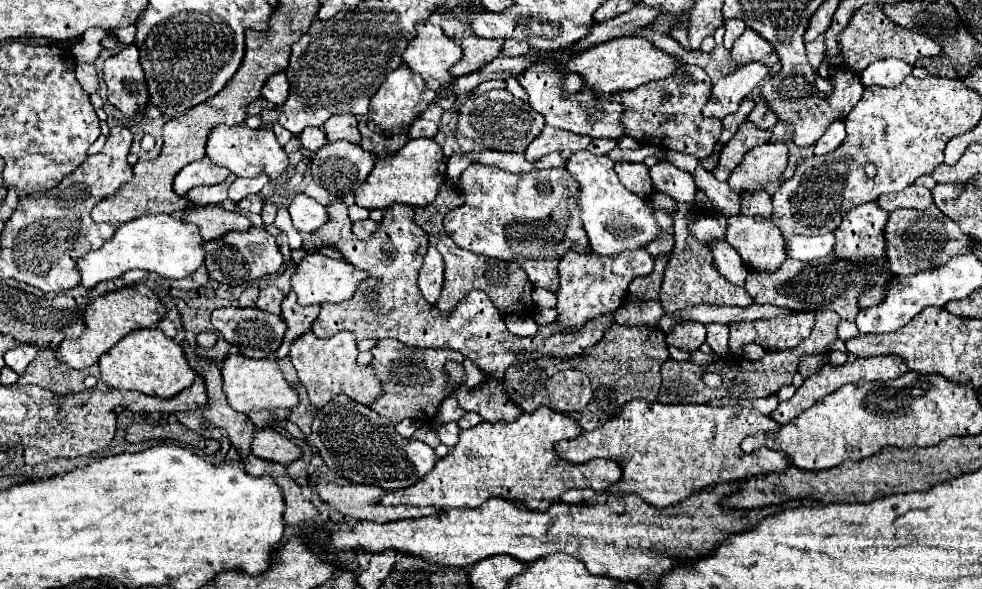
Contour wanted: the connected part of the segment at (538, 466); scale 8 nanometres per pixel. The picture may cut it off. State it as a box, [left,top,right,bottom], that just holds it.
[382,407,622,511]

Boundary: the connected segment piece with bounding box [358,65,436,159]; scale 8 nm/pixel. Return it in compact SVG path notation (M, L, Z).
M406 65L388 73L382 87L370 99L370 111L360 117L360 123L358 123L358 129L362 133L360 147L366 151L374 151L380 159L402 149L408 143L410 125L414 123L416 117L420 117L428 109L428 105L432 103L434 97L436 97L436 93L432 89L428 89L424 85L422 77L412 73Z

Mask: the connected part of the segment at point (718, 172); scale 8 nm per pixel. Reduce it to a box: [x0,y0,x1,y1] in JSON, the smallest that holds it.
[712,121,772,181]

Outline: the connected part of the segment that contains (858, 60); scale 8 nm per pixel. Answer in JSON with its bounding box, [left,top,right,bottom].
[838,11,940,71]

